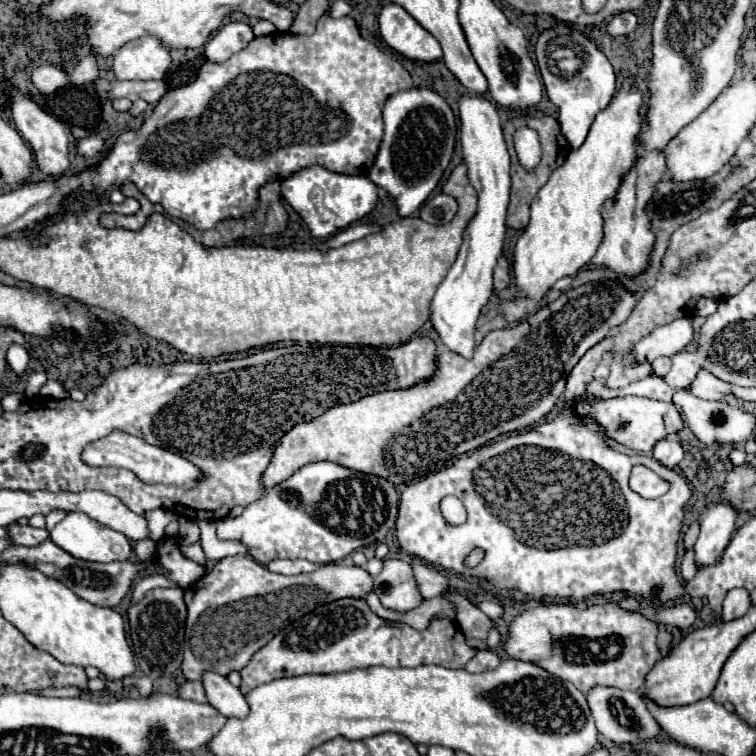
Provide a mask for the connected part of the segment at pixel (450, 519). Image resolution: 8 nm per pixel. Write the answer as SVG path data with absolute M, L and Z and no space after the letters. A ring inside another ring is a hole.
M445 497L441 501L441 515L445 517L447 525L463 525L465 523L465 507L457 497Z

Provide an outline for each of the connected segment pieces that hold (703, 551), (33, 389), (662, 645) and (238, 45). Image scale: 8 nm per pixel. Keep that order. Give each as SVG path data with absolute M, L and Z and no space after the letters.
M715 503L701 513L701 533L697 543L693 545L695 551L695 567L697 571L709 565L715 565L723 555L725 547L731 541L733 527L735 527L737 513L729 505Z
M37 369L37 371L33 371L33 373L29 373L27 375L27 397L33 397L33 395L39 395L39 389L43 387L43 383L47 381L47 375L45 375L45 371L41 371L41 369Z
M659 629L659 637L657 637L657 649L661 653L661 657L665 657L671 649L671 641L673 641L673 635L667 631L667 629Z
M227 23L205 43L203 57L209 63L223 63L233 53L239 53L241 49L245 49L253 37L255 35L253 35L249 25L245 25L245 23Z

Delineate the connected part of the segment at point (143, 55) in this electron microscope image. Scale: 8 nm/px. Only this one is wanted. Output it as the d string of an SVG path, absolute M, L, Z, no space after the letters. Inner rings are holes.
M139 37L123 45L113 59L115 79L163 79L171 65L169 49L157 37Z

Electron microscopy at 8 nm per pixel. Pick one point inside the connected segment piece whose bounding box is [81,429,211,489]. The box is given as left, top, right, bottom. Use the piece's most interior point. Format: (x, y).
(153, 465)

